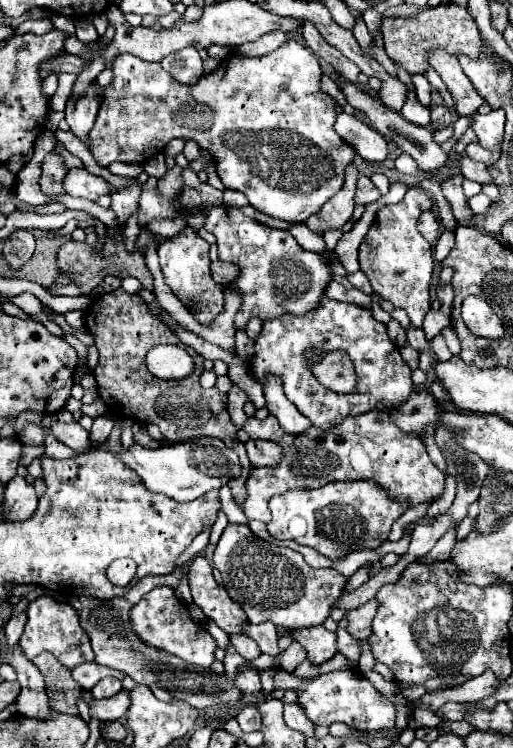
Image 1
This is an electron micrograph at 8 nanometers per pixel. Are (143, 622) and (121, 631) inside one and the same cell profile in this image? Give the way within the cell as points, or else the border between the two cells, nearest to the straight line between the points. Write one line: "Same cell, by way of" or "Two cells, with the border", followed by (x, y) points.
Two cells, with the border (175, 591), (168, 586), (153, 588), (131, 608), (129, 618), (134, 631), (145, 644), (169, 652), (169, 654), (174, 654), (183, 660)

